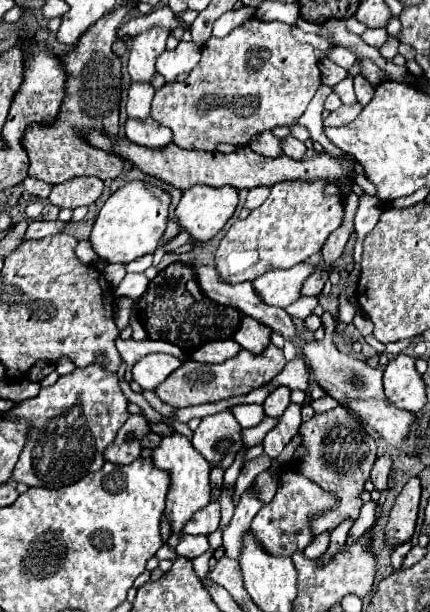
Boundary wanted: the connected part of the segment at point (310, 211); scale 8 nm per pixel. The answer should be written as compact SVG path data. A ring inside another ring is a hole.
M287 180L287 182L279 182L273 186L269 198L255 210L251 210L251 214L245 220L237 220L229 232L225 234L225 238L221 240L217 252L215 252L215 268L219 278L223 278L223 282L231 282L231 284L239 284L245 280L255 280L257 276L275 270L275 268L291 268L303 260L307 260L311 254L317 254L327 236L337 230L341 226L341 218L343 218L343 196L327 196L323 194L323 188L327 186L327 180Z

